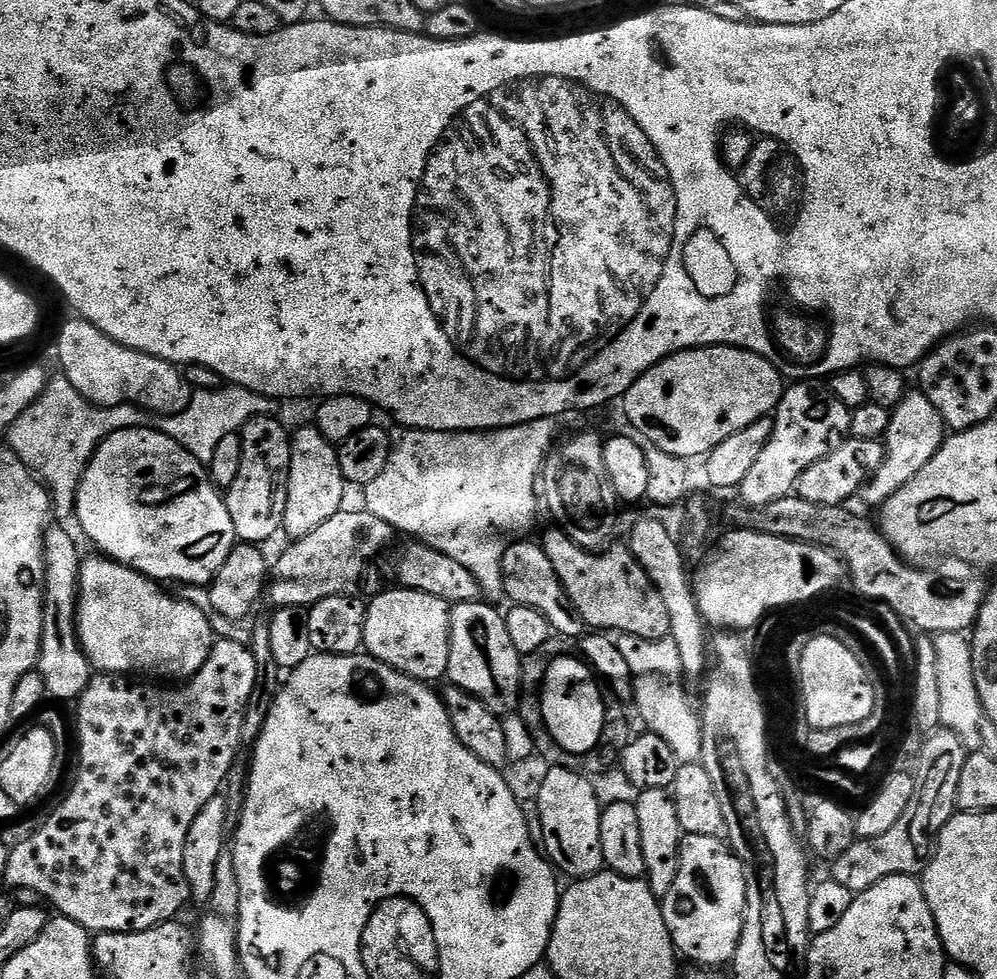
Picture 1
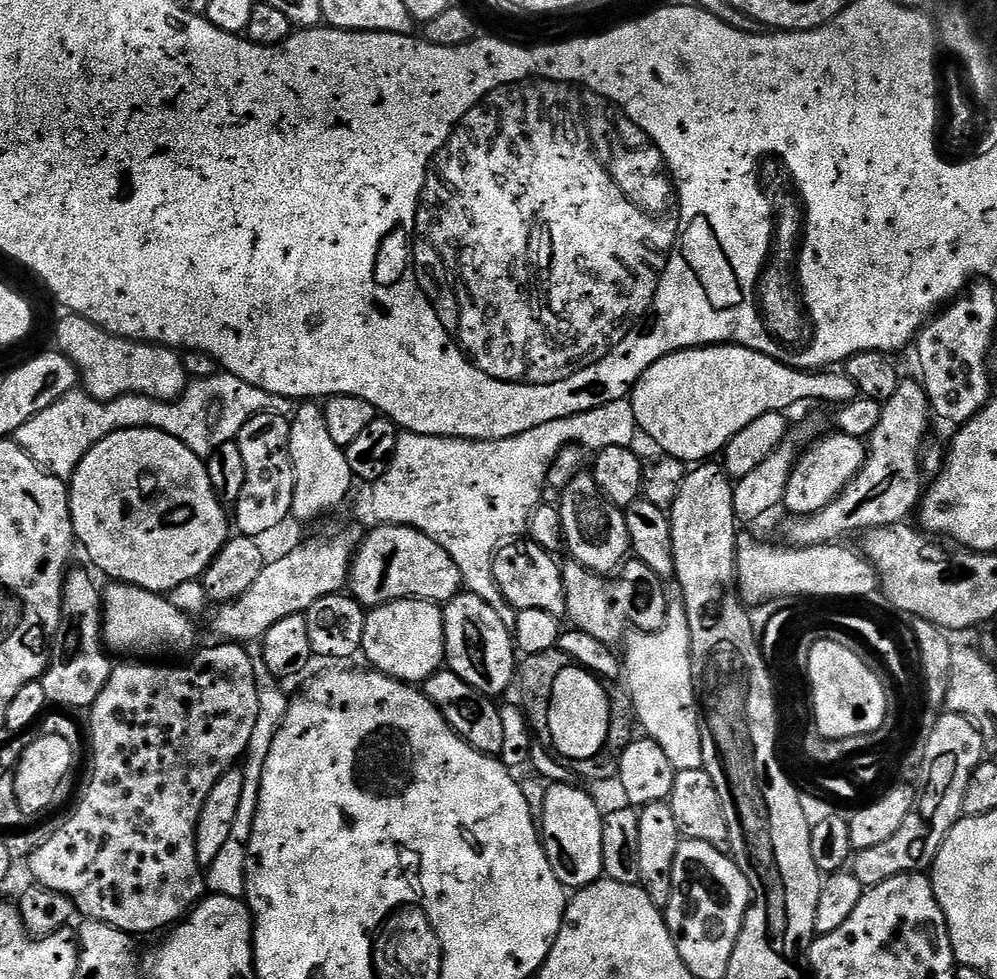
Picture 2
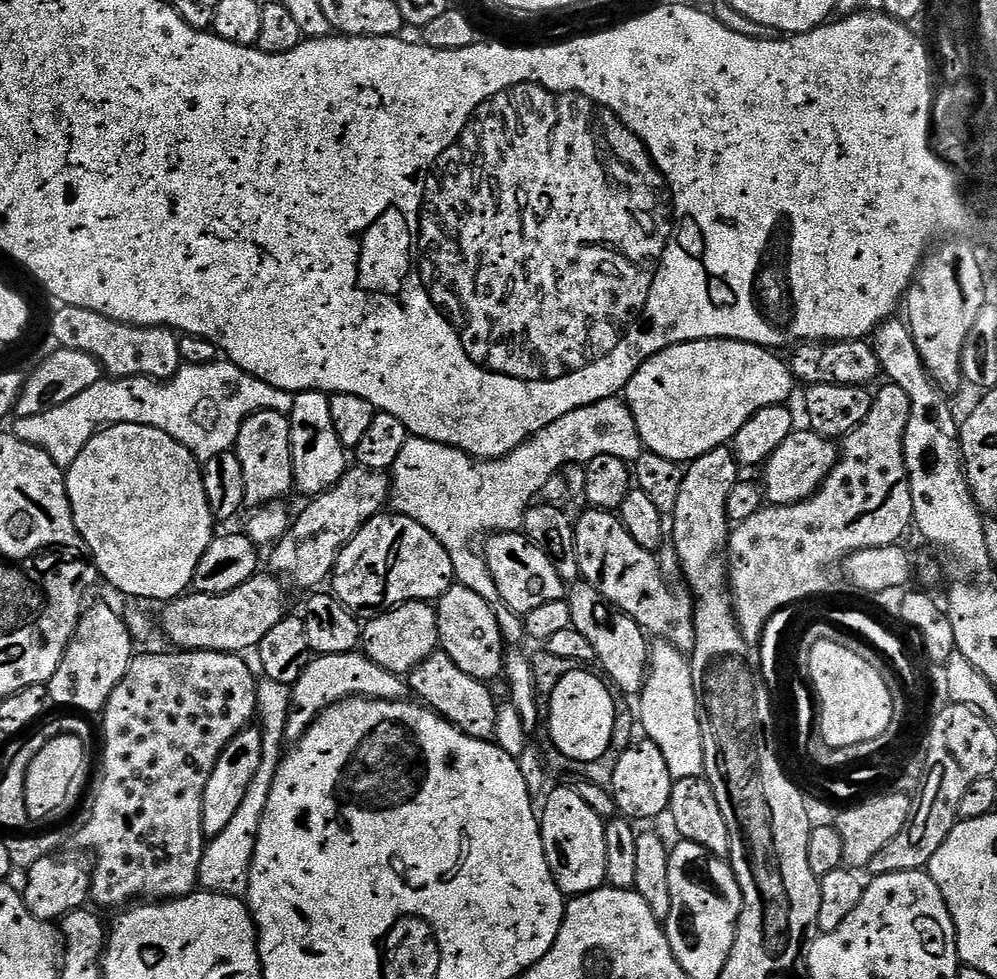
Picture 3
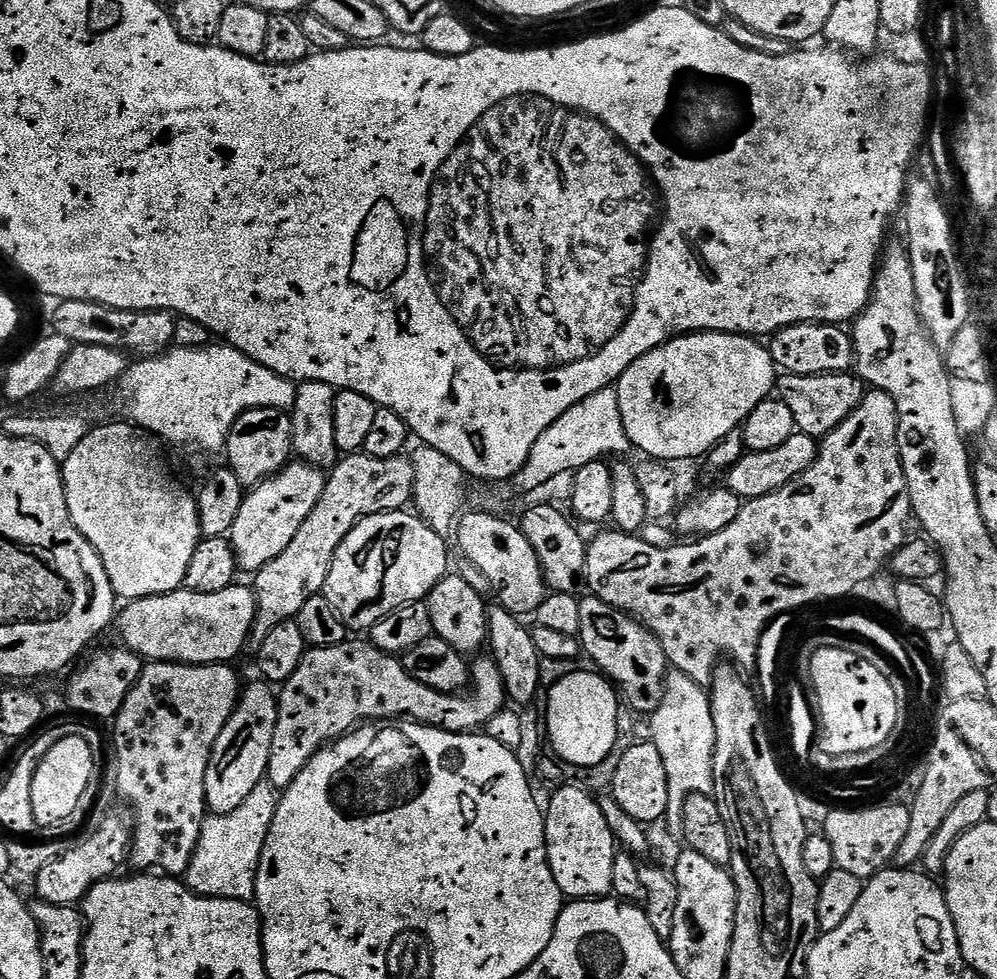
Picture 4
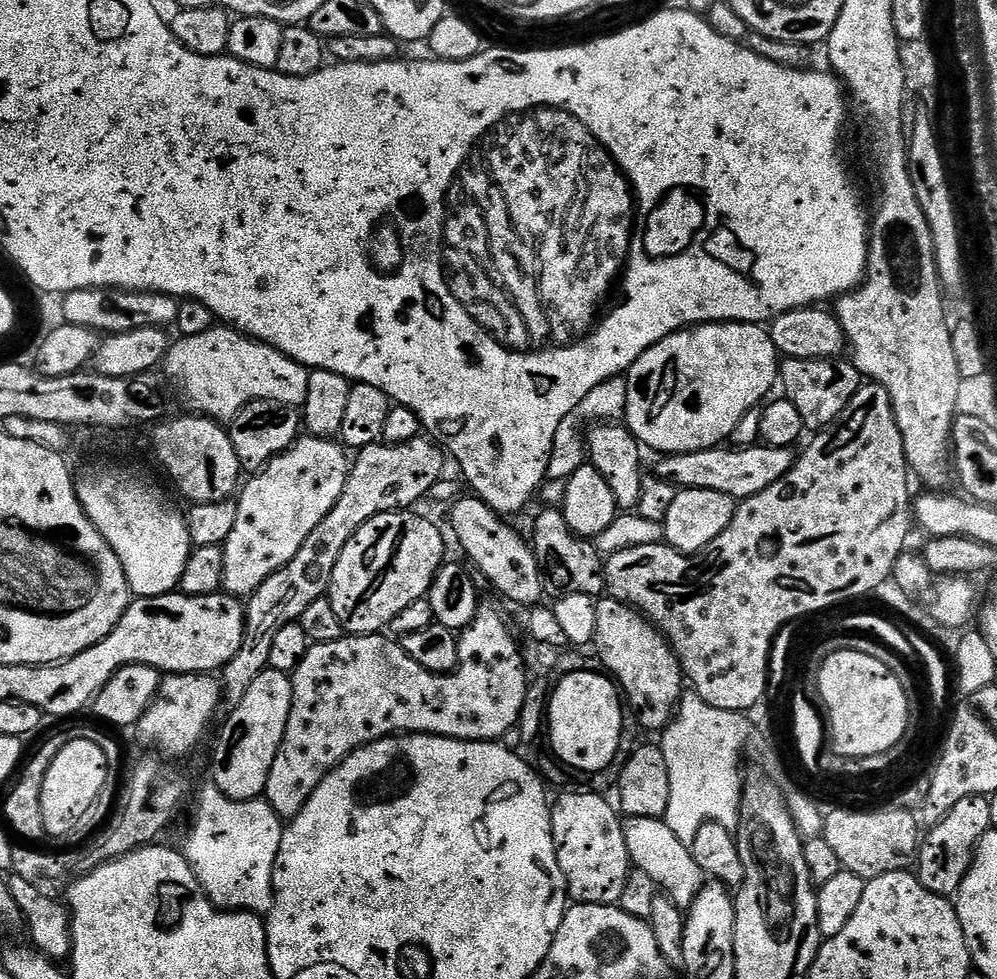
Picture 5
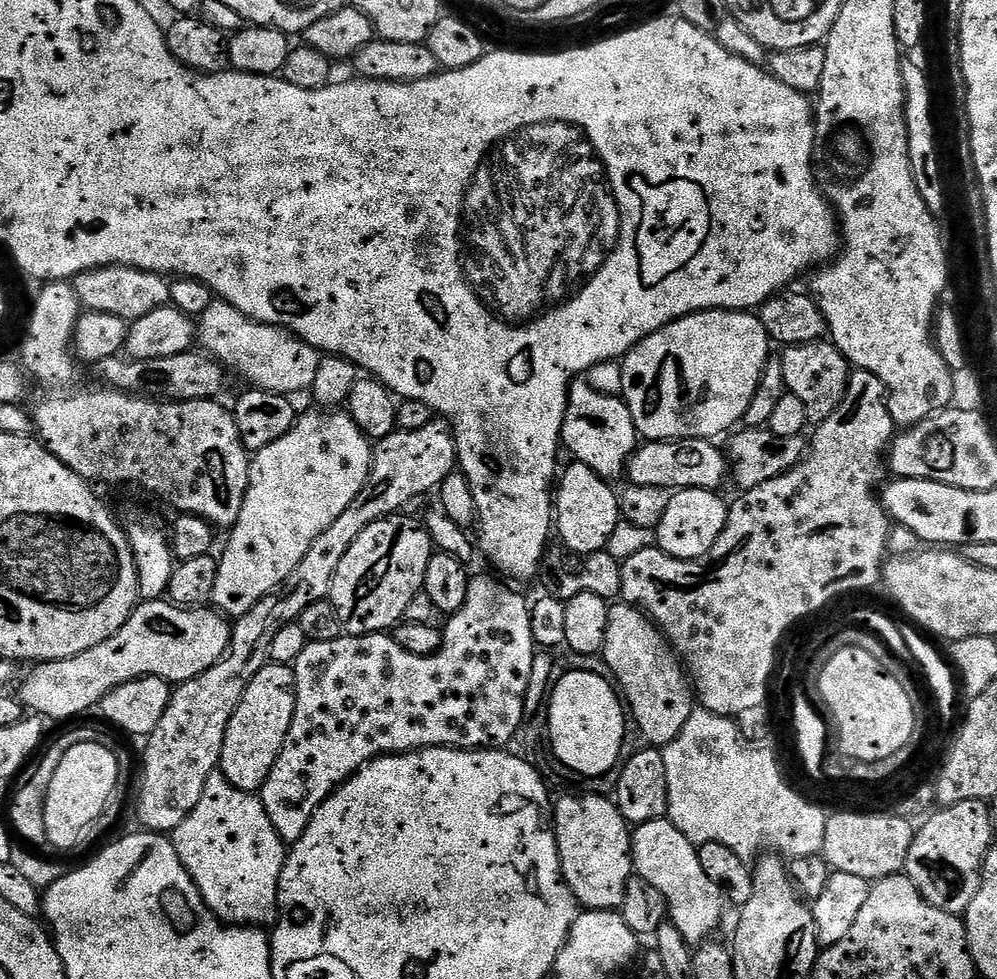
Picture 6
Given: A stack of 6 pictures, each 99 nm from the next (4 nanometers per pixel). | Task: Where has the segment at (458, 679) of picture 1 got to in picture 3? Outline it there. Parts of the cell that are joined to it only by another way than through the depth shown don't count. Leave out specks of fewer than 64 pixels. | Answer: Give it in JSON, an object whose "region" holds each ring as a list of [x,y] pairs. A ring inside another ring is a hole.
{"region":[[[457,583],[445,596],[440,597],[435,609],[440,635],[439,647],[450,654],[450,658],[454,658],[458,670],[466,670],[470,678],[485,682],[492,682],[496,675],[499,677],[504,671],[506,641],[498,626],[495,607],[478,598],[474,590]]]}

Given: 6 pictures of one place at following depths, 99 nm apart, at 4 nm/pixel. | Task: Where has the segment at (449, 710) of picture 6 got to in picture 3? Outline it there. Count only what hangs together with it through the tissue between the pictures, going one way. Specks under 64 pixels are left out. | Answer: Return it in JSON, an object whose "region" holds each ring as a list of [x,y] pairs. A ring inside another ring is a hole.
{"region":[[[363,651],[346,654],[330,654],[309,659],[306,670],[291,685],[292,705],[286,722],[285,741],[295,742],[306,734],[308,727],[325,712],[331,704],[339,700],[349,700],[351,696],[366,696],[373,700],[403,700],[410,689],[397,673],[378,666],[365,656]]]}

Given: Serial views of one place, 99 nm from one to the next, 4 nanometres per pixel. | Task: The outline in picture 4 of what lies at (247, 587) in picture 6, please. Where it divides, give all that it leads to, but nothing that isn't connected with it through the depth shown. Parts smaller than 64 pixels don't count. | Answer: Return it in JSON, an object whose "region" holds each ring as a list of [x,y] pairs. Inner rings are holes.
{"region":[[[289,462],[275,476],[251,489],[242,502],[242,510],[238,510],[238,518],[234,518],[234,526],[230,533],[232,548],[236,552],[237,565],[243,571],[245,568],[249,574],[255,574],[262,566],[266,566],[266,562],[278,558],[278,554],[282,554],[282,550],[286,550],[286,546],[290,546],[290,542],[294,542],[294,534],[298,534],[302,522],[306,522],[306,518],[310,518],[314,506],[318,506],[324,493],[325,483],[326,472],[323,467],[307,462]]]}

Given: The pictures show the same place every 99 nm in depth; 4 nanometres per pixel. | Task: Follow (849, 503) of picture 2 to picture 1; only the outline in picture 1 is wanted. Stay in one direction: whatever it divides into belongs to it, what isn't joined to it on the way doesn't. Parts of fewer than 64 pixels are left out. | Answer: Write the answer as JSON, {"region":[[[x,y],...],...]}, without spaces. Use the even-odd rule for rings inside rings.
{"region":[[[909,390],[902,402],[891,409],[891,414],[890,426],[882,441],[884,461],[862,489],[862,500],[876,504],[875,506],[883,506],[891,496],[898,494],[898,490],[902,490],[902,486],[906,486],[906,482],[910,482],[910,478],[914,478],[914,474],[918,474],[918,470],[922,470],[922,466],[926,466],[926,462],[930,462],[930,458],[938,454],[946,439],[946,425],[942,414],[938,414],[934,402],[930,402],[930,398],[926,398],[922,391]]]}

